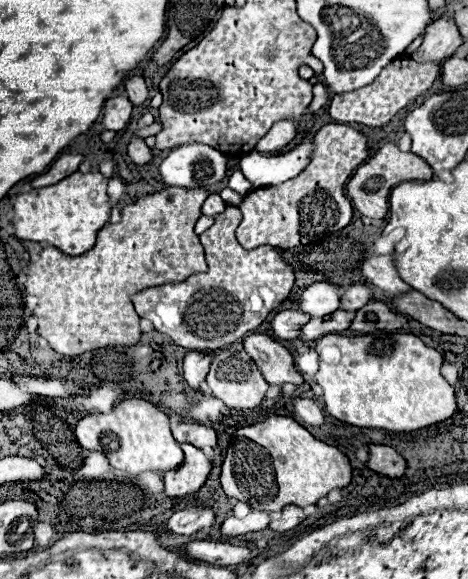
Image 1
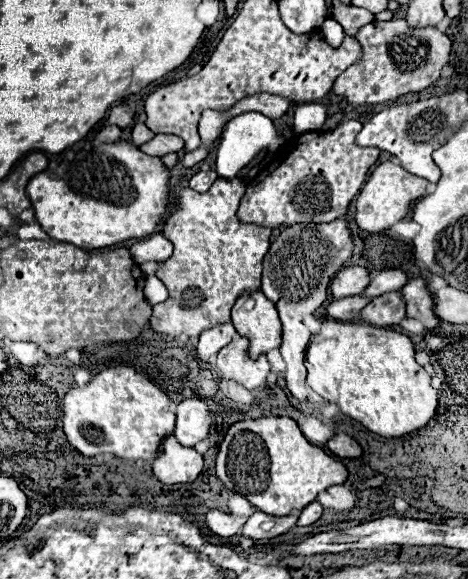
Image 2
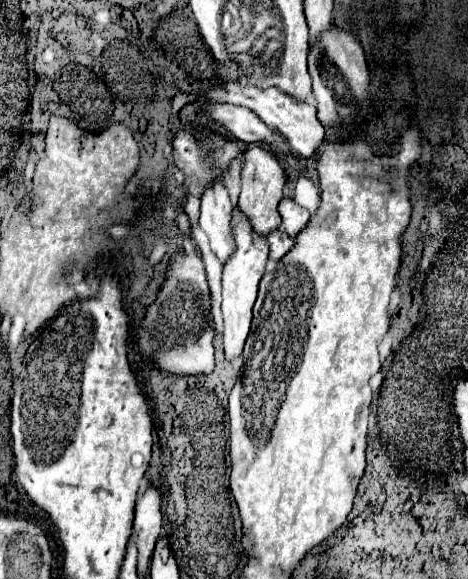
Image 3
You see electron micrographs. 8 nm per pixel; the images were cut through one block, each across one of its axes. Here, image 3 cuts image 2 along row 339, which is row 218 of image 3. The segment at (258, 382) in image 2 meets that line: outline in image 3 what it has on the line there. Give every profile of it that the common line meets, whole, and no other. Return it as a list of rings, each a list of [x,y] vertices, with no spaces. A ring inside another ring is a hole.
[[[234,208],[234,222],[232,222],[234,238],[236,238],[236,252],[232,258],[226,262],[224,272],[222,272],[222,316],[224,316],[224,354],[226,360],[236,360],[242,354],[244,342],[250,332],[250,322],[252,322],[252,306],[256,302],[256,292],[258,292],[258,282],[264,274],[264,266],[268,260],[268,242],[266,238],[258,236],[252,226],[248,224],[246,216]]]

